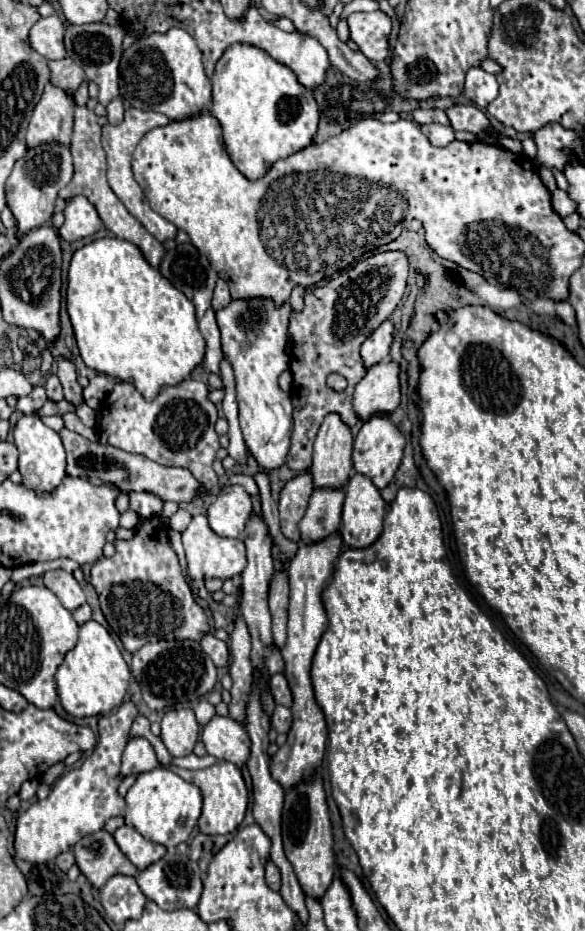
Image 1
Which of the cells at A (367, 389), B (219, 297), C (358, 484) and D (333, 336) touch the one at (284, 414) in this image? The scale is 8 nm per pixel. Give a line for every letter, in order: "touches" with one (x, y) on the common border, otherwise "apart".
A: apart
B: touches (224, 306)
C: apart
D: touches (291, 426)

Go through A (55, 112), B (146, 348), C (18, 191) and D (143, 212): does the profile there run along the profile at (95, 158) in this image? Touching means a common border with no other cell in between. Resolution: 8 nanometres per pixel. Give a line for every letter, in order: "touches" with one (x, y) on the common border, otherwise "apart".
A: touches (73, 124)
B: touches (138, 249)
C: touches (72, 174)
D: touches (118, 197)

